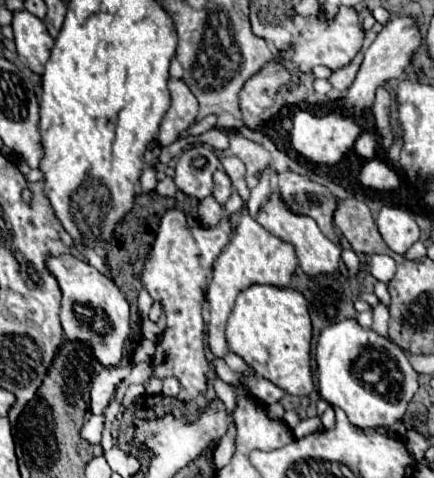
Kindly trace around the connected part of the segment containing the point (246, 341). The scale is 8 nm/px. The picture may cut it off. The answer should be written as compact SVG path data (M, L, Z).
M261 284L249 286L237 296L227 320L229 348L239 354L259 376L295 396L307 396L313 392L311 338L313 330L307 300L293 288Z

